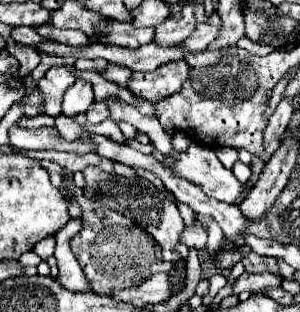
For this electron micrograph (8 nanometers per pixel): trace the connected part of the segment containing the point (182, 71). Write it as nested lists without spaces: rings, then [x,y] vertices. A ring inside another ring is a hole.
[[[184,60],[168,62],[156,68],[154,72],[132,74],[132,78],[128,80],[128,90],[150,102],[156,102],[164,96],[178,92],[186,78],[188,78],[188,64]]]

